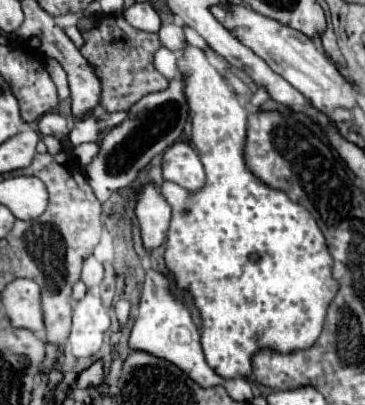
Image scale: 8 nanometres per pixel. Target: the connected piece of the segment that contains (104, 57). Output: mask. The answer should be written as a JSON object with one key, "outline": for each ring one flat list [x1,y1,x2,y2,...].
{"outline":[[101,16,91,30,81,30,85,44,79,52,95,68,101,82,101,106,107,112,121,112,133,106,137,98,167,88,167,80,155,70,153,56,161,48,159,36,135,30,123,16]]}

